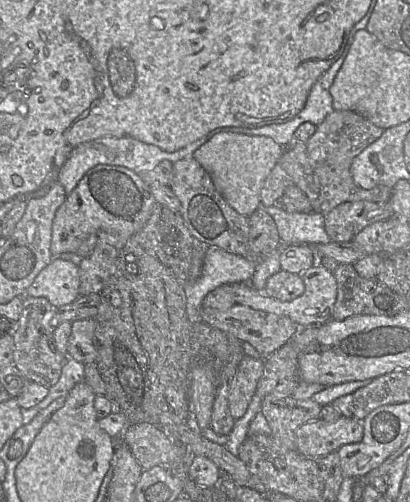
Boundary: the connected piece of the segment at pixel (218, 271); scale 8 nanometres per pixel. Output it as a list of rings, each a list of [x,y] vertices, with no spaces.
[[[208,246],[201,276],[196,280],[189,279],[184,286],[190,323],[201,322],[203,300],[209,292],[226,284],[250,283],[256,264],[256,259],[227,252],[218,246]]]

